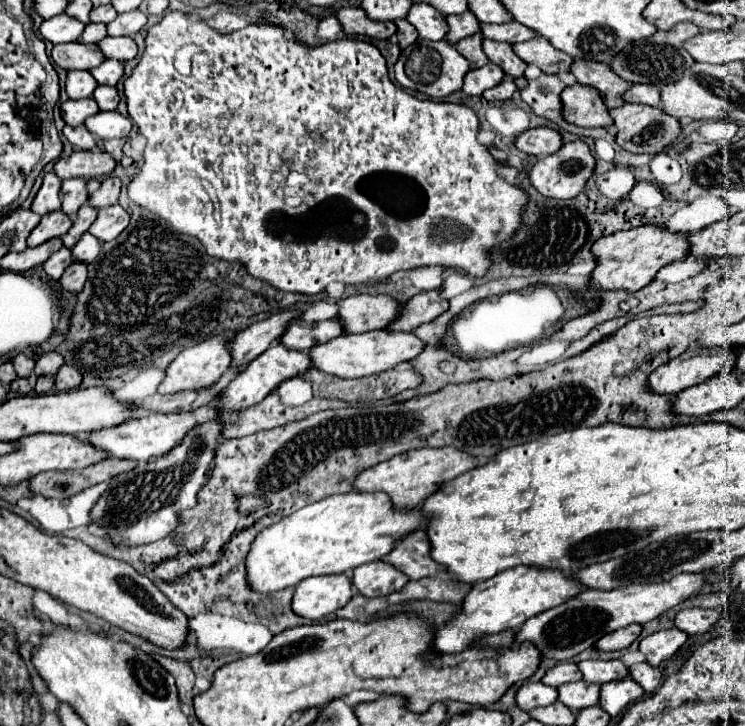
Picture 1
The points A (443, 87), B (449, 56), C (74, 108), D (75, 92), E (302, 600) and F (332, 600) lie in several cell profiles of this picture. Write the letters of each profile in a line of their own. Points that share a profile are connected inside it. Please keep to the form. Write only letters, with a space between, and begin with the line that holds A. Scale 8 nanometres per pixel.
A B
C
D
E F

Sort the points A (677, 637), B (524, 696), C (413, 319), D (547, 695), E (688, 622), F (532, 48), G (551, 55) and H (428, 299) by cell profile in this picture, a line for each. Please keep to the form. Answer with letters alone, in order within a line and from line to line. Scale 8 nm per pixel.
A
B D
C H
E
F G

